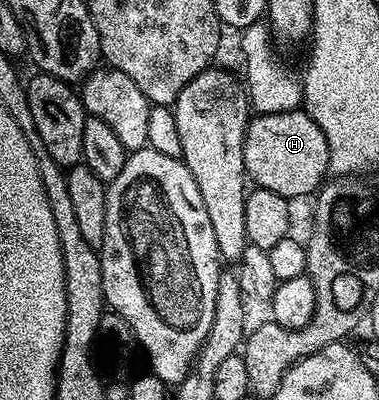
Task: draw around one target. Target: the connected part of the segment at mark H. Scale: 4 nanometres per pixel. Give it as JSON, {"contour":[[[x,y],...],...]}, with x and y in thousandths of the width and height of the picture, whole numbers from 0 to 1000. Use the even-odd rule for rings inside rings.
{"contour":[[[784,273],[657,295],[644,335],[644,433],[673,465],[712,473],[712,483],[734,483],[763,503],[799,488],[823,493],[858,455],[868,413],[860,333],[839,323],[810,278]]]}

